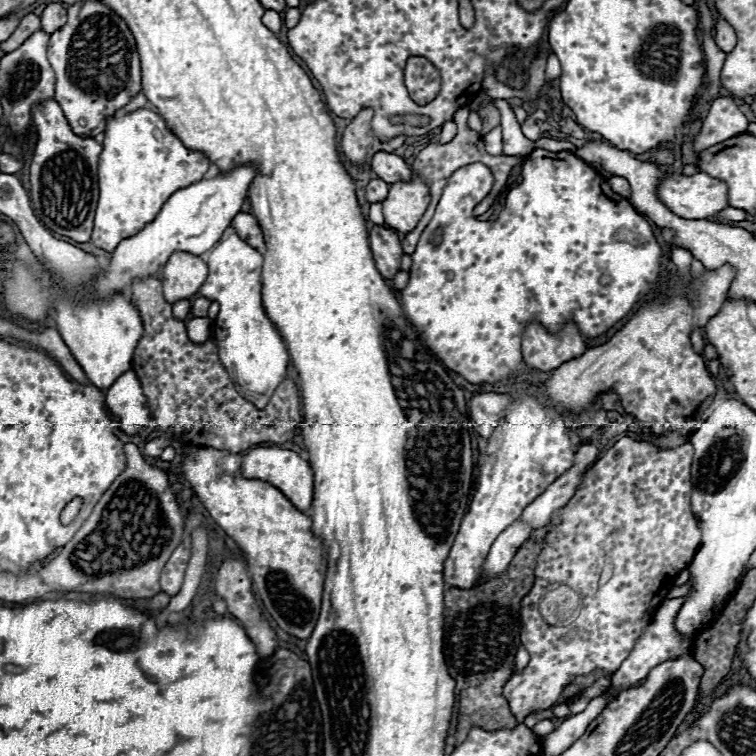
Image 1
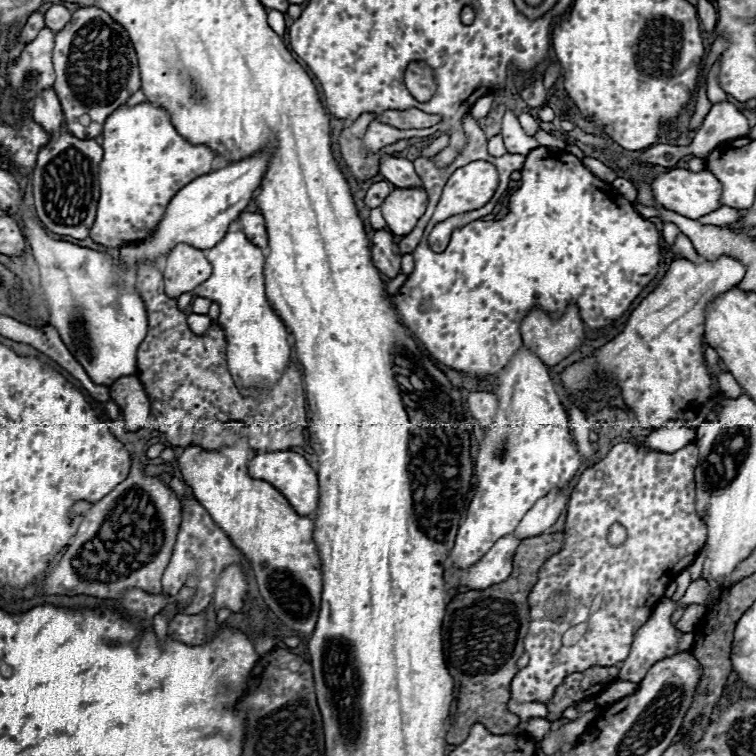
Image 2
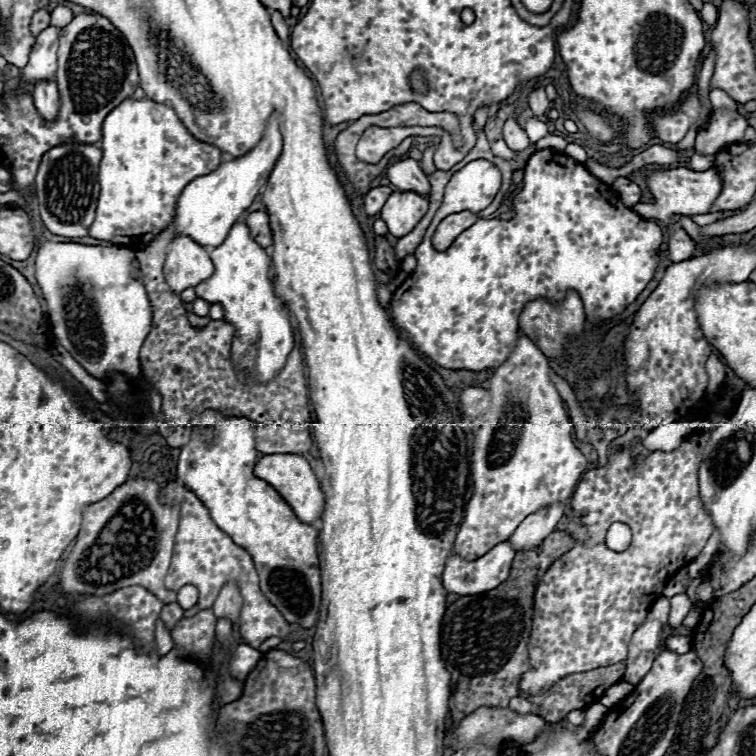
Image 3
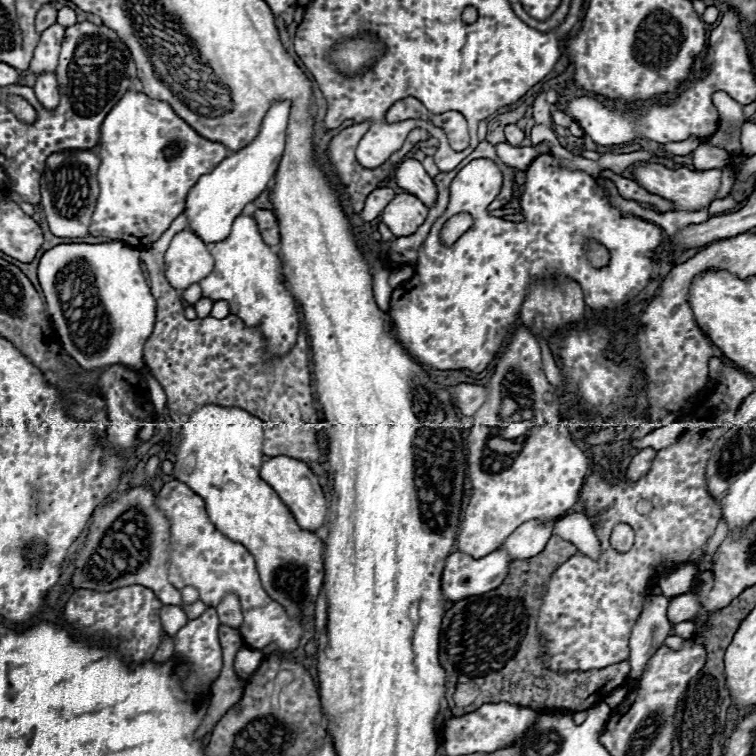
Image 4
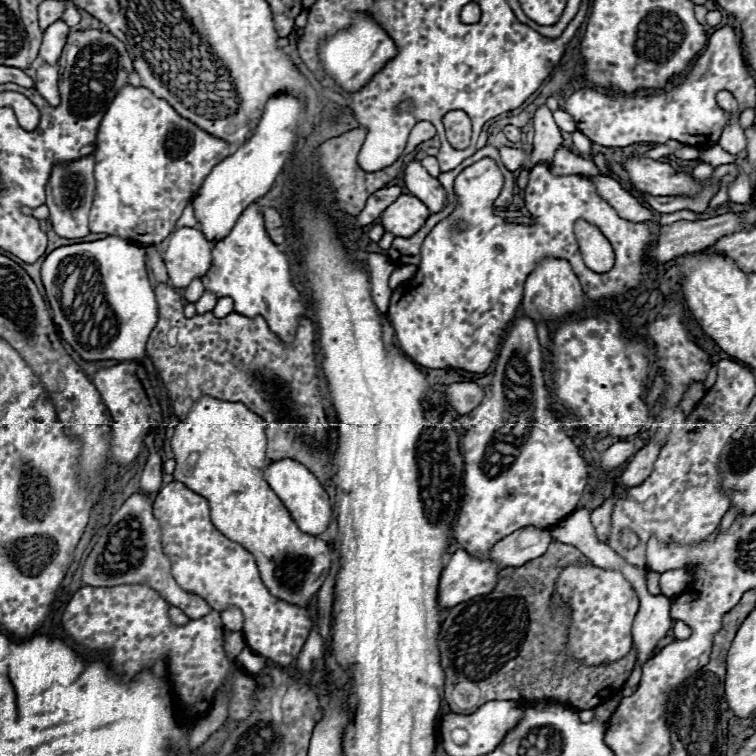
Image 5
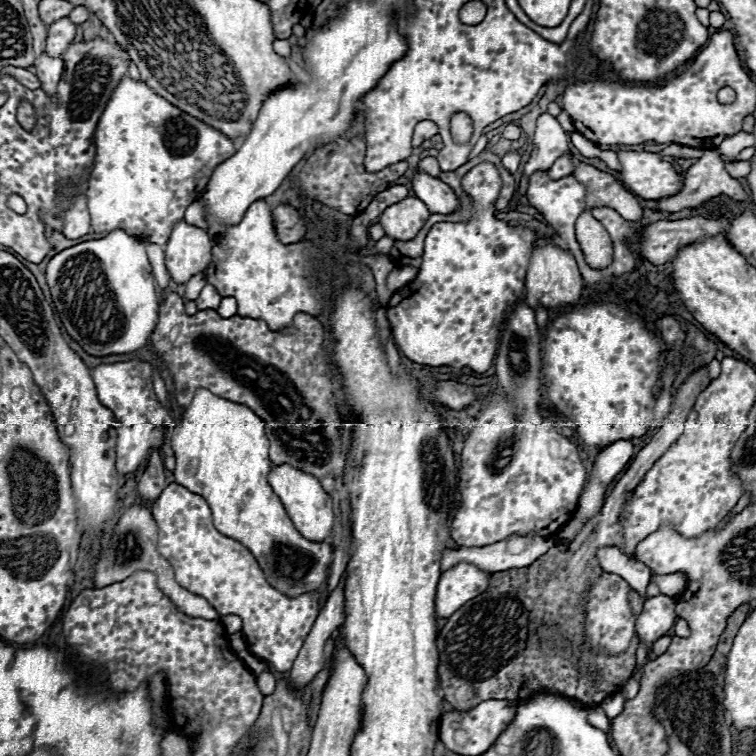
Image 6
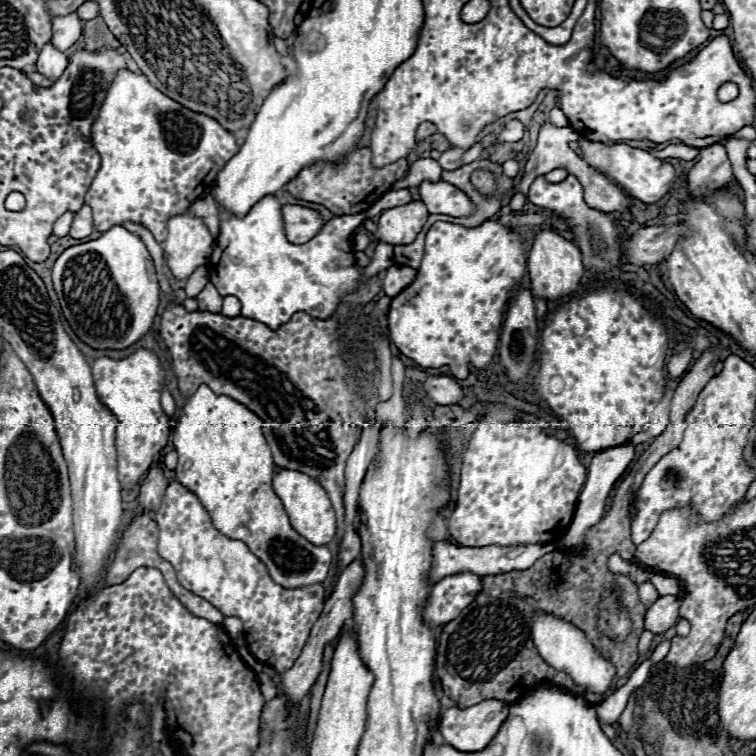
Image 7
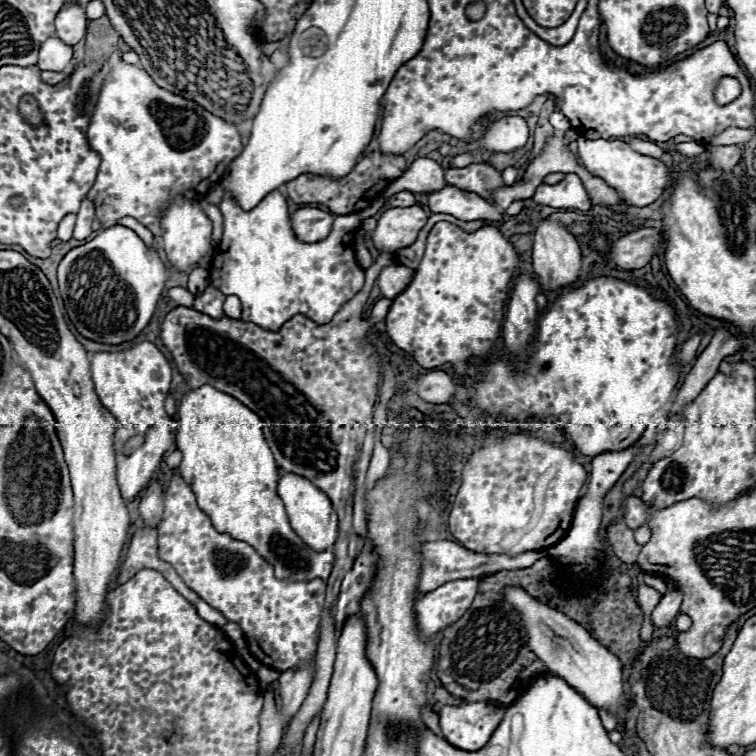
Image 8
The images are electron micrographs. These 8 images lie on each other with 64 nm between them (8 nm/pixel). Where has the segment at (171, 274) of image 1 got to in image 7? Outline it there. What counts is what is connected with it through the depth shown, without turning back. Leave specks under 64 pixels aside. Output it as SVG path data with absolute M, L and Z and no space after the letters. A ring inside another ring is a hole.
M184 212L168 220L168 238L162 246L170 272L174 278L184 280L194 268L208 264L214 238L200 218Z

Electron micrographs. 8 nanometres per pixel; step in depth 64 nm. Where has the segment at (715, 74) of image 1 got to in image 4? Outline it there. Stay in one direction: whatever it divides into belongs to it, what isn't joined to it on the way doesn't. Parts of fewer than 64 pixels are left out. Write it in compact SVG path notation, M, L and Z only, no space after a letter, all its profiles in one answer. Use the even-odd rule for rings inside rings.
M714 92L712 102L714 102L714 106L718 108L718 114L722 116L722 120L732 122L732 124L740 124L740 122L744 122L742 106L740 106L736 100L732 100L726 92Z

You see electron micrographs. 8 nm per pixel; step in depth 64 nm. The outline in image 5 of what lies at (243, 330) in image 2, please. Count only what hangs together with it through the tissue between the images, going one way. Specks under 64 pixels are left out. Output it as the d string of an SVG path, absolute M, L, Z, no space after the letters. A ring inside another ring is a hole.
M252 204L242 212L232 232L214 244L212 258L212 268L200 278L204 288L218 298L232 298L234 312L246 318L262 316L268 322L270 332L274 332L282 344L292 344L294 328L298 326L298 318L308 310L308 304L302 292L296 290L294 276L290 274L288 260L292 260L292 254L280 252L268 238L260 206Z

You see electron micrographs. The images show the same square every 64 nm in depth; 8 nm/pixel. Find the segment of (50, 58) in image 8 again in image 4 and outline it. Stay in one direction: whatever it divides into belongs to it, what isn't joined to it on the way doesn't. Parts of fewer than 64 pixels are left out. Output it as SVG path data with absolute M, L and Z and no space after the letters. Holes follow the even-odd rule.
M40 74L36 78L34 92L36 92L36 98L40 100L40 104L46 110L54 110L58 106L60 94L58 94L58 82L56 82L54 74Z

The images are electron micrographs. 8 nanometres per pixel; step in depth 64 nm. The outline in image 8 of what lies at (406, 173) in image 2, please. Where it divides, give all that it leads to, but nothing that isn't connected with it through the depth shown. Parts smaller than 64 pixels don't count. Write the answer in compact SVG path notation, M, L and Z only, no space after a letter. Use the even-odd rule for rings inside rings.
M444 186L442 190L426 192L428 208L434 214L450 214L458 220L486 220L486 222L502 222L504 212L496 206L490 206L480 196L472 192L462 192L454 186Z

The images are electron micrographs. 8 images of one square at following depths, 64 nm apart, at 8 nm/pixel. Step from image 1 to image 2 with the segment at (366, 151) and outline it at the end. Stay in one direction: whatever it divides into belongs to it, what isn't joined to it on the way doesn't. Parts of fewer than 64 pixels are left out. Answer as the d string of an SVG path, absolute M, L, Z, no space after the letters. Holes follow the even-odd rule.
M364 112L360 114L354 124L350 128L344 128L340 138L338 138L338 144L340 144L340 152L342 152L342 158L346 162L346 166L350 168L350 172L358 178L358 180L366 180L366 178L372 178L378 174L378 160L380 156L384 154L394 154L394 152L400 152L408 146L408 140L398 140L396 144L390 144L374 154L368 154L364 150L364 132L368 128L368 124L372 122L372 112Z

